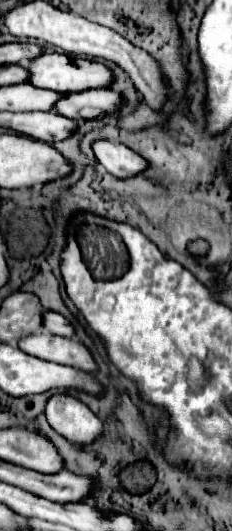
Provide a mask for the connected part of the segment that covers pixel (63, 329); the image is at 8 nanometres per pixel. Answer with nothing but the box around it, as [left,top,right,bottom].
[43,312,75,338]

